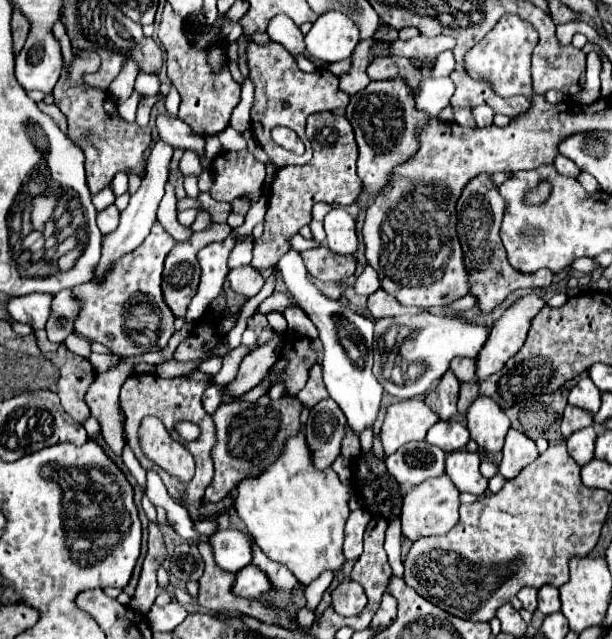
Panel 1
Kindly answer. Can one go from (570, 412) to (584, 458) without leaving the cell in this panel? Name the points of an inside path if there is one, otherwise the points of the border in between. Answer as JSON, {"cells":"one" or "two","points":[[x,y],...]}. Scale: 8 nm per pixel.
{"cells":"two","points":[[565,439],[569,437],[571,433],[575,433],[575,431],[580,431],[581,429],[586,429],[590,426],[595,426]]}

